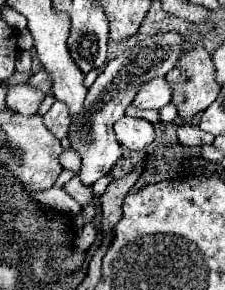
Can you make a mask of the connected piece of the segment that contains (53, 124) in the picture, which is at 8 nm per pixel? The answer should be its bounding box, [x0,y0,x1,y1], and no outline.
[43,101,71,141]

